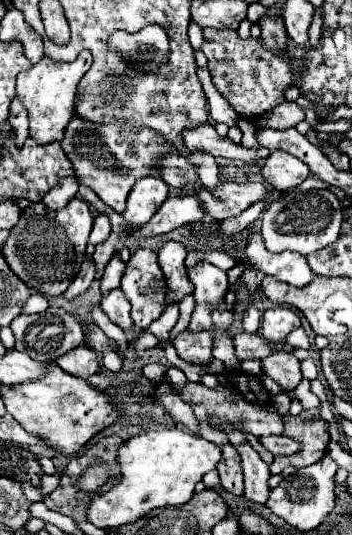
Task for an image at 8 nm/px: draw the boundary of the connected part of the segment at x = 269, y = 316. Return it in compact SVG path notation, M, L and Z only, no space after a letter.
M273 307L263 313L261 333L269 343L279 345L285 341L287 333L299 325L301 325L301 319L295 311L291 311L289 307Z

